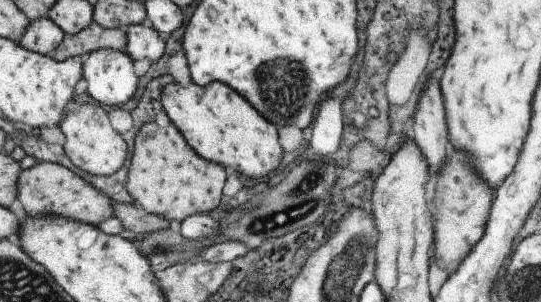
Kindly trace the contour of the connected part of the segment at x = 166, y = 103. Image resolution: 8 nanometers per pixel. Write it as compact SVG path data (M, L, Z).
M192 80L185 85L177 81L168 82L161 89L160 101L162 110L165 110L172 123L180 130L189 146L204 159L243 172L249 178L261 178L279 166L283 148L277 137L277 127L230 86L215 82L202 87Z

